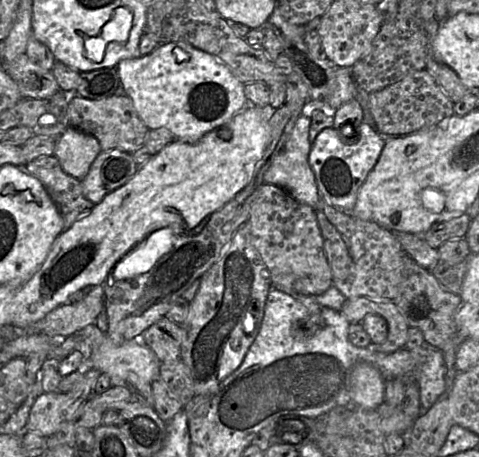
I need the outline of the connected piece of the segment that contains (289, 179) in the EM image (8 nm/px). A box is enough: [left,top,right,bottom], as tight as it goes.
[263,114,320,209]

